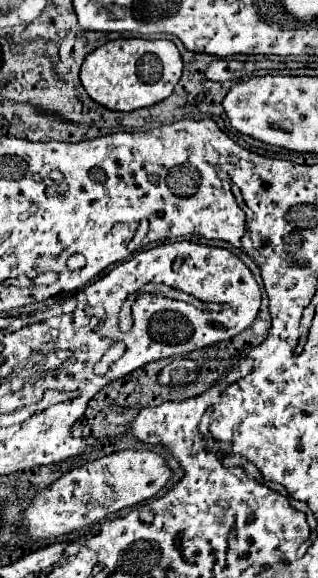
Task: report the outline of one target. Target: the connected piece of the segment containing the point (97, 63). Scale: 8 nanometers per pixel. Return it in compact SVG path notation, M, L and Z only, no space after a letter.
M115 39L93 53L81 65L81 83L87 95L99 105L113 111L135 111L151 107L173 93L183 71L181 55L173 41L167 39Z

